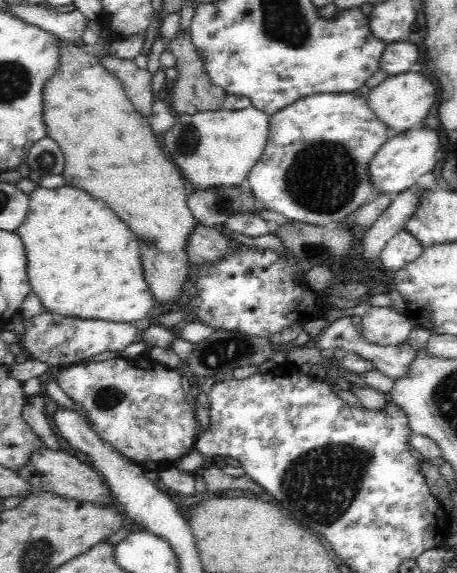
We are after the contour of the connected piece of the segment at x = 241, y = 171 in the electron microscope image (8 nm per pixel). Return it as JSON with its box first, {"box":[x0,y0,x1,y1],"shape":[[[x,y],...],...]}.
{"box":[161,107,270,191],"shape":[[[255,107],[240,110],[200,111],[195,115],[181,115],[176,124],[161,136],[163,152],[171,163],[182,171],[194,189],[205,191],[221,189],[221,187],[239,186],[255,164],[261,160],[262,152],[268,140],[270,115]]]}

